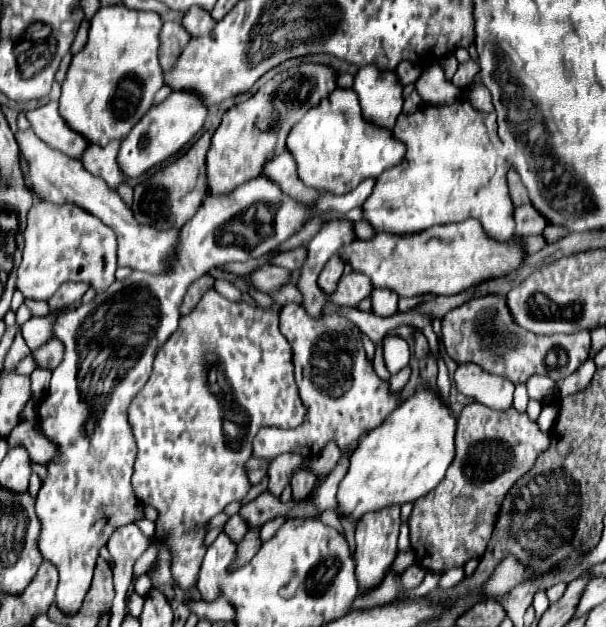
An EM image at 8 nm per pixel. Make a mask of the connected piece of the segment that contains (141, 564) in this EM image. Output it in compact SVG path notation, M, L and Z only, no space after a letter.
M150 547L150 549L146 549L146 553L136 561L136 565L134 565L134 577L136 575L140 575L140 573L146 573L148 571L148 567L150 567L150 563L156 559L156 547Z

